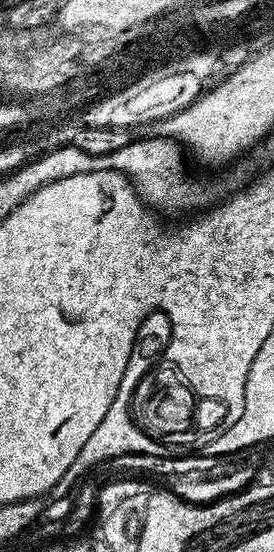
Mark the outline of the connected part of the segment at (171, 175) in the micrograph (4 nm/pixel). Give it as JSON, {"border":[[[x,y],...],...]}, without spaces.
{"border":[[[164,137],[142,138],[116,151],[122,154],[118,153],[120,158],[114,160],[112,170],[127,174],[144,205],[153,211],[161,215],[162,213],[182,214],[186,210],[200,212],[209,207],[208,198],[212,198],[212,190],[204,190],[204,186],[188,186],[188,182],[184,182],[184,177],[189,174],[190,167],[184,163],[185,151],[179,142]]]}

